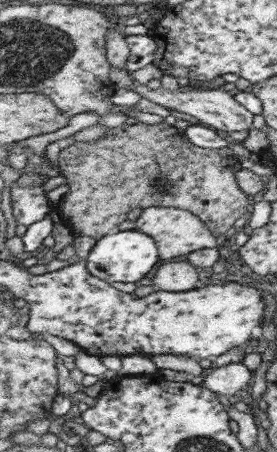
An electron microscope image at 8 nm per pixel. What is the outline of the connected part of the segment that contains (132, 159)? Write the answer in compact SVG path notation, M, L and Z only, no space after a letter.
M144 123L130 125L123 124L111 129L106 136L98 140L94 140L93 142L73 143L71 146L61 150L58 158L61 175L65 177L66 183L69 185L70 192L64 195L64 198L59 201L57 208L61 210L60 214L62 214L62 218L64 218L65 225L69 226L75 235L88 235L88 237L94 237L96 240L99 240L105 235L117 231L118 225L120 225L120 223L124 223L124 221L128 219L128 213L130 213L132 209L136 209L136 207L175 207L190 210L190 212L196 214L199 218L202 218L202 221L204 221L206 226L214 232L215 236L220 233L230 231L230 227L234 227L234 223L236 223L242 215L246 215L248 205L250 205L250 197L248 197L246 192L242 191L240 184L238 184L240 158L238 156L234 156L234 153L230 150L208 151L206 148L194 145L194 142L184 141L186 137L184 137L184 135L178 135L176 131L180 131L180 129L176 129L176 127L168 125L168 123L158 125L148 125Z

